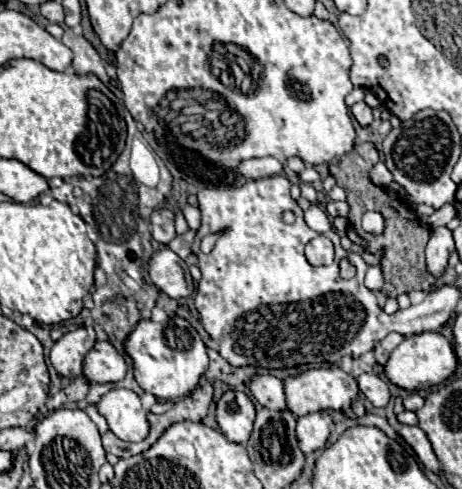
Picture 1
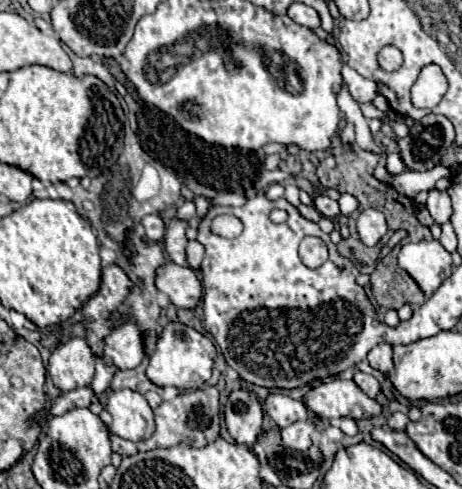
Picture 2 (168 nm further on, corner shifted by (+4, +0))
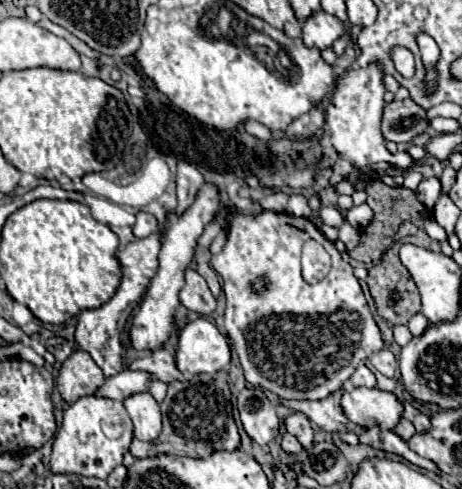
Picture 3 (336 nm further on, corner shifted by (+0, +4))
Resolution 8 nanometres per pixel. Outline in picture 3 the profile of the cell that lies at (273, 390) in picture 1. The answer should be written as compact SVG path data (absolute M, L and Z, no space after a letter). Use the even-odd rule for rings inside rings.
M291 412L291 414L287 414L283 418L283 424L285 424L287 432L291 432L293 436L297 436L299 442L305 448L311 448L311 444L313 444L313 428L311 428L309 418L303 412Z

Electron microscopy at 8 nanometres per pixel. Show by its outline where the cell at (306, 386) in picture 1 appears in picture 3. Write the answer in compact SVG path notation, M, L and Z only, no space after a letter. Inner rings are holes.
M353 388L351 392L343 392L339 400L341 412L355 424L371 428L395 428L403 414L401 402L391 394L379 388Z

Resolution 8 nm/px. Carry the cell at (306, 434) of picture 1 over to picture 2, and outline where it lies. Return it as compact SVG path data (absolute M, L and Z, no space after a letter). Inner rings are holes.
M295 422L293 426L281 430L283 446L297 450L297 452L305 452L311 446L313 432L315 432L315 426L311 422Z

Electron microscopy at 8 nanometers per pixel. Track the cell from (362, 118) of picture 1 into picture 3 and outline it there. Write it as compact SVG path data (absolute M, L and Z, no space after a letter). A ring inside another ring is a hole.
M339 154L339 158L337 158L337 162L335 162L335 166L333 166L333 174L331 174L331 186L335 186L337 182L341 182L349 172L353 170L353 166L345 160L345 156L343 154Z

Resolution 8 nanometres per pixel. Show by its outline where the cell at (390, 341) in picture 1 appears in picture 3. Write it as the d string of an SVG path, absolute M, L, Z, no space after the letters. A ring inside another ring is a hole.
M383 348L383 350L375 352L375 354L371 354L369 360L371 360L371 364L373 364L381 374L385 374L387 378L395 378L397 358L395 358L387 348Z

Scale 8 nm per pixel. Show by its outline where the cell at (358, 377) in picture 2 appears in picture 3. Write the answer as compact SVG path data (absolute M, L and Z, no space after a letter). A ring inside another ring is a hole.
M365 364L357 366L357 370L351 376L351 382L353 382L353 386L367 386L367 388L373 388L377 384L375 374Z

